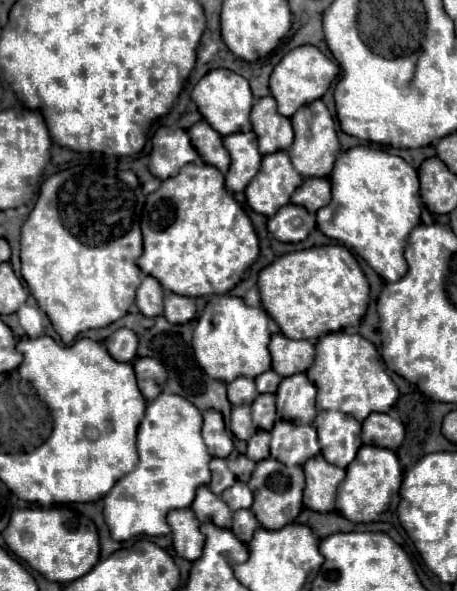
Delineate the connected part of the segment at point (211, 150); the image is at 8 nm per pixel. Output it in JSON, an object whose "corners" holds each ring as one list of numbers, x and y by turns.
{"corners":[[200,120,196,122,190,130,190,140,192,140,192,146,196,148,196,152,200,154,200,158,206,162,206,164,212,164,216,166,220,172,228,172,228,152,222,144,222,136,212,130,212,126,206,122,206,120]]}

